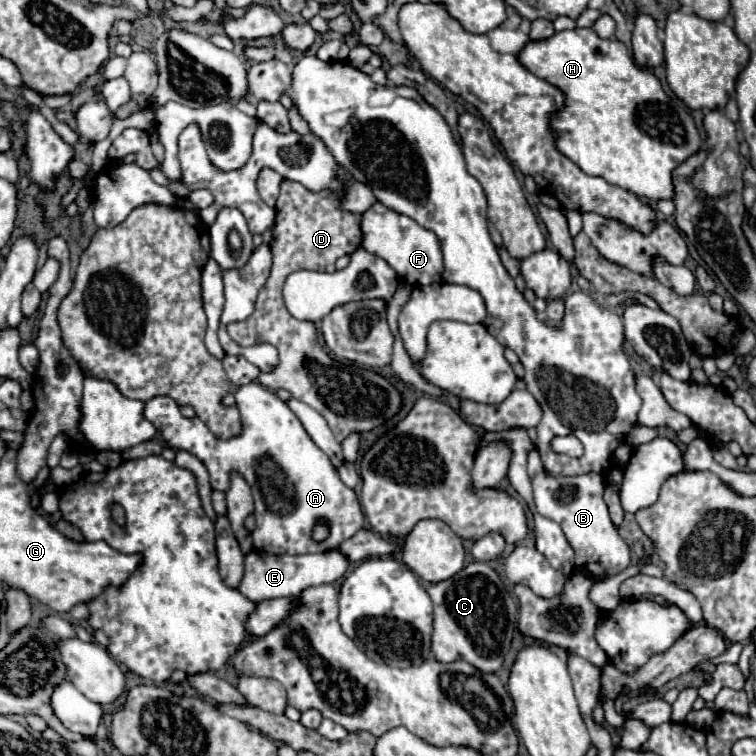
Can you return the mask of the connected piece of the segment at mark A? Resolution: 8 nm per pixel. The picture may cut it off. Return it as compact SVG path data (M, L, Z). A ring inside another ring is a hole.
M250 382L250 384L240 386L234 392L234 396L236 396L236 406L242 416L242 430L238 436L232 436L228 440L216 438L200 418L184 418L180 414L180 410L176 408L178 404L168 396L156 396L156 398L148 400L146 408L144 408L144 416L158 428L158 432L162 432L162 436L170 448L186 450L202 460L202 464L206 466L206 470L210 474L210 484L214 490L222 490L222 492L228 490L230 470L238 470L244 476L244 480L252 488L254 506L256 506L254 508L256 528L252 530L252 540L254 540L254 548L258 552L292 554L292 556L308 554L308 552L326 552L326 550L338 548L344 540L352 538L364 526L364 514L362 514L360 502L358 502L354 490L350 490L340 480L330 458L326 458L326 454L322 454L322 450L318 450L318 446L314 446L314 442L306 434L306 430L300 424L300 420L296 418L296 414L288 408L288 404L282 402L274 390L262 386L260 382ZM316 520L326 520L330 524L330 536L320 544L316 544L310 536Z

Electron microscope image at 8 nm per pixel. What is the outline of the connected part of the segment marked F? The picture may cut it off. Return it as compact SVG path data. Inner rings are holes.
M380 202L362 214L362 248L384 258L398 272L398 276L412 286L426 286L440 280L442 252L436 234L422 228L412 218L382 206Z

